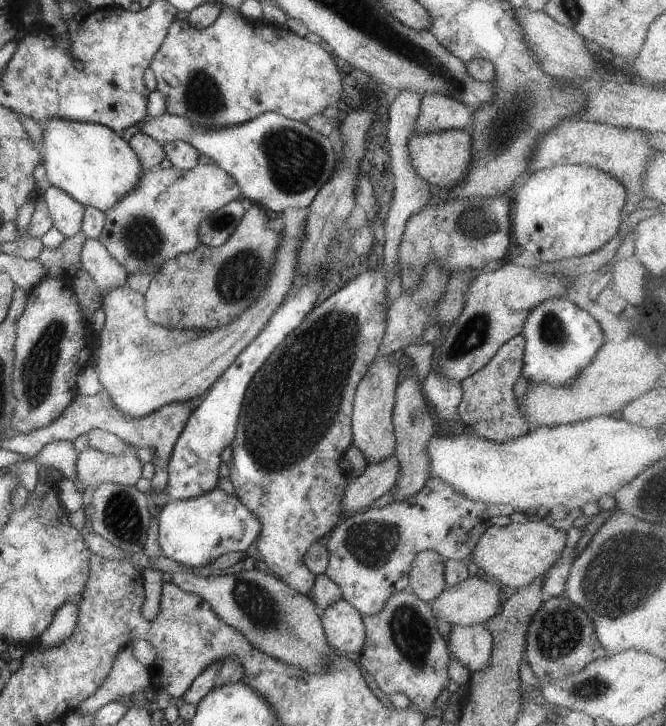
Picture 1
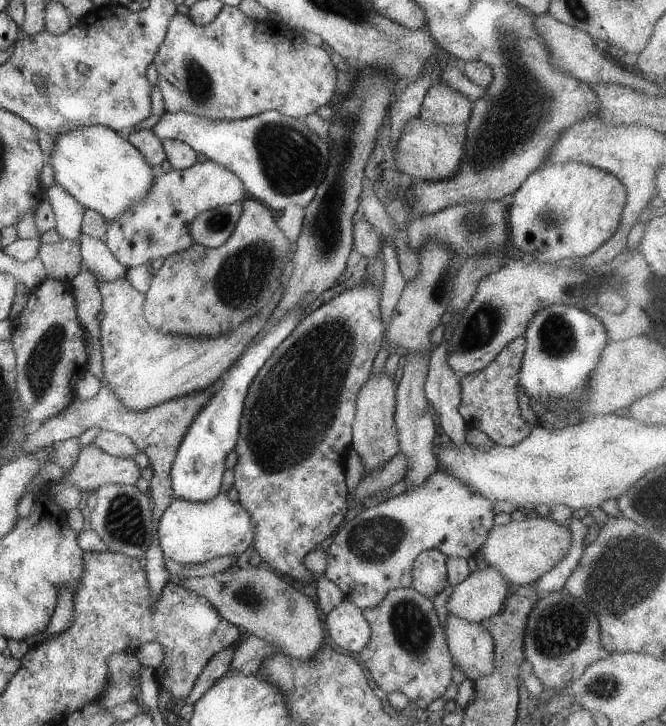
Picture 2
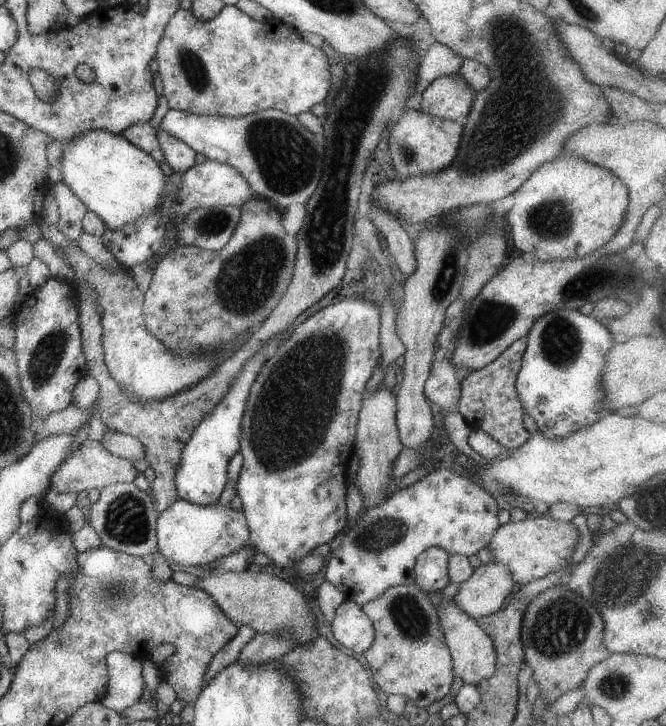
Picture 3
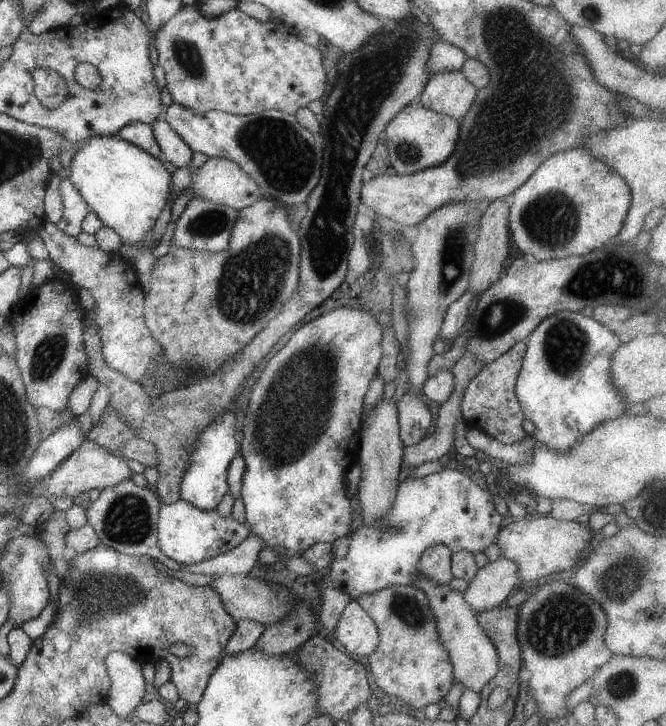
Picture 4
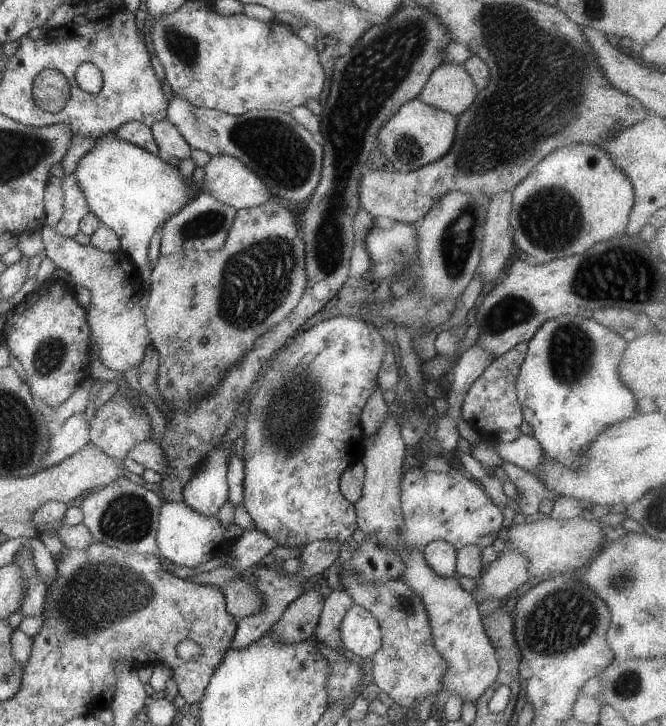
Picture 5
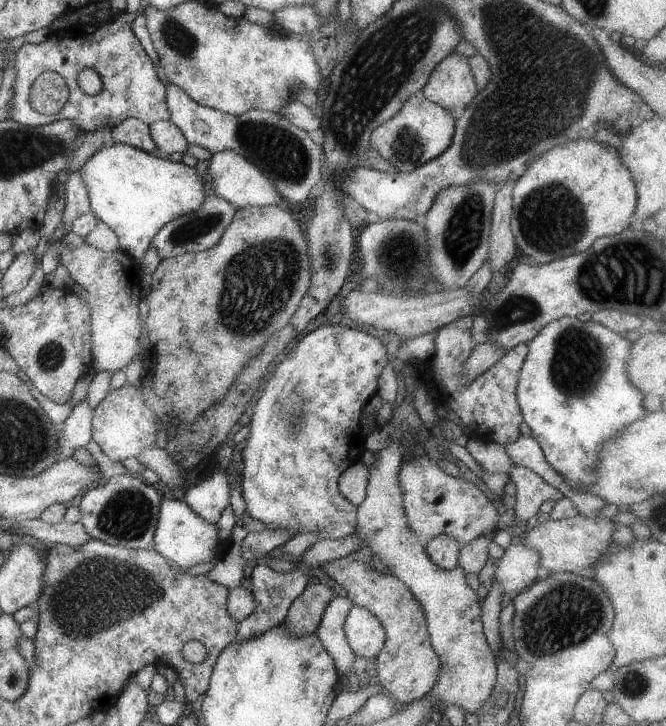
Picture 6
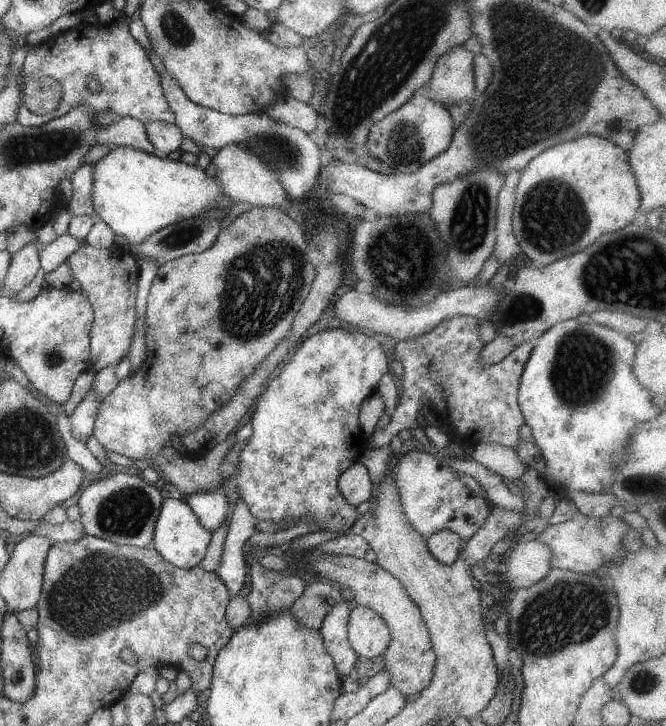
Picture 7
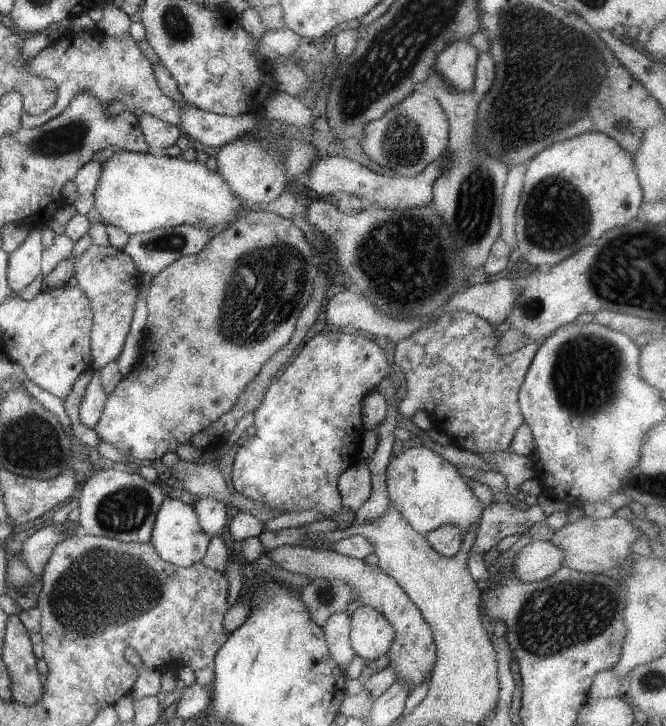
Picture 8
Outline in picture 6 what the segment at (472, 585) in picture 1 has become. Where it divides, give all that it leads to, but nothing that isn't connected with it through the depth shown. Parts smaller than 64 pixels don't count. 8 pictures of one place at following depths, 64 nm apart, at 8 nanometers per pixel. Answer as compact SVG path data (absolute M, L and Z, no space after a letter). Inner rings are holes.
M512 541L500 558L498 558L497 568L493 572L491 581L494 589L501 588L502 594L505 592L518 592L527 586L531 586L534 580L538 577L545 576L546 571L539 568L539 554L527 546L523 546L520 541Z

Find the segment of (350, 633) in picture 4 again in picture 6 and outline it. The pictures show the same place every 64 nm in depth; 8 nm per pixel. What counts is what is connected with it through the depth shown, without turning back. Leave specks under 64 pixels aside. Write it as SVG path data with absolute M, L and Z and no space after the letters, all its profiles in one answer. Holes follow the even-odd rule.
M353 604L343 621L345 640L359 663L374 657L385 642L385 630L367 608Z

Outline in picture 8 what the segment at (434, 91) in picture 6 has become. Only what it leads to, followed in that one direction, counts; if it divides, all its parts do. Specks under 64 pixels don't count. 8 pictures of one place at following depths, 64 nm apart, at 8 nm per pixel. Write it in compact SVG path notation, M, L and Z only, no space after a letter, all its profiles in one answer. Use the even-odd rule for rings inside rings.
M468 39L455 40L437 56L435 72L455 90L472 90L477 56L479 52L469 44Z

